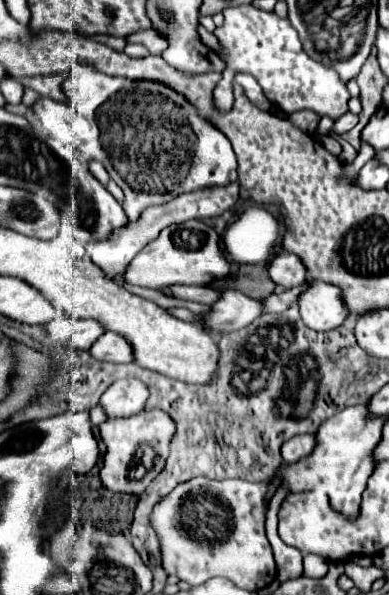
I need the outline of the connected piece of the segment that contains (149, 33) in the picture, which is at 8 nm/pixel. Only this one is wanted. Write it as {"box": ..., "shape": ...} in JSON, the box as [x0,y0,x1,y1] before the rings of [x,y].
{"box":[126,28,166,54],"shape":[[[154,28],[126,36],[126,44],[144,44],[150,50],[150,54],[160,54],[166,48],[166,40],[162,40],[162,36]]]}

